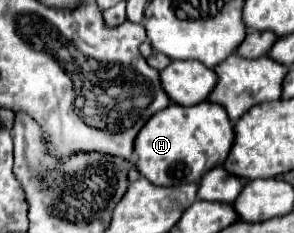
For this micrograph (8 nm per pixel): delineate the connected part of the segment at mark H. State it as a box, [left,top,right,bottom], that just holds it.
[136,100,234,186]

